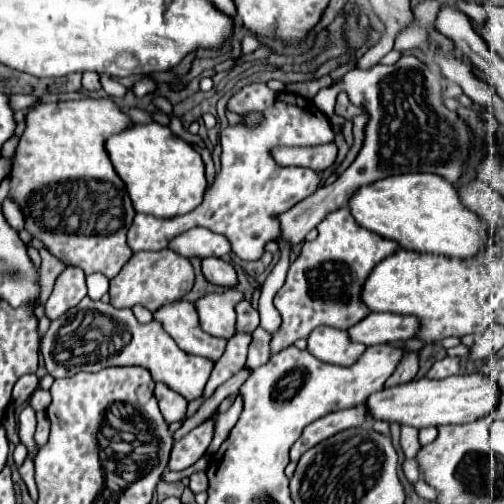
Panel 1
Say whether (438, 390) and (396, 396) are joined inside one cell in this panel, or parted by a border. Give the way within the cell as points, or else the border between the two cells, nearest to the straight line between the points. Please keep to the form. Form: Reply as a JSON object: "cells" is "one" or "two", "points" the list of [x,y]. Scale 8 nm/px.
{"cells":"one","points":[[417,396]]}

